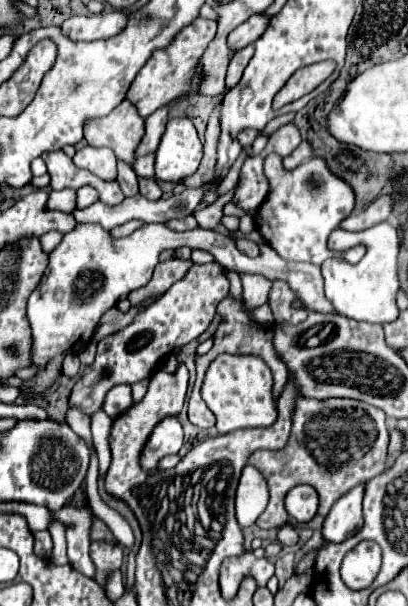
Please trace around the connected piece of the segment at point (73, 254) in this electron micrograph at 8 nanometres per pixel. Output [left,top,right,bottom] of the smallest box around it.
[21,224,333,392]

